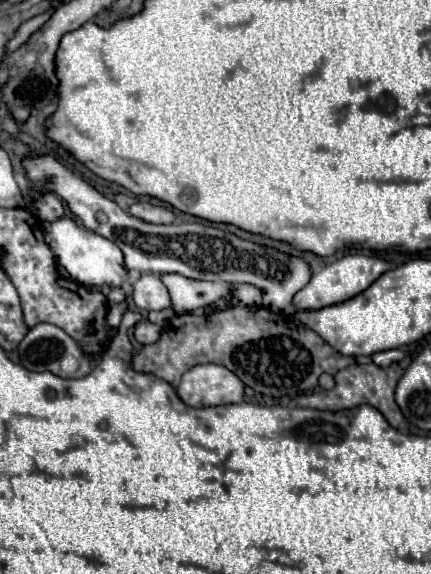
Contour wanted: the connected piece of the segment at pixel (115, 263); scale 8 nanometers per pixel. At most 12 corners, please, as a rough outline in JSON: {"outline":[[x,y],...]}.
{"outline":[[63,216],[43,236],[71,280],[119,286],[123,252]]}

